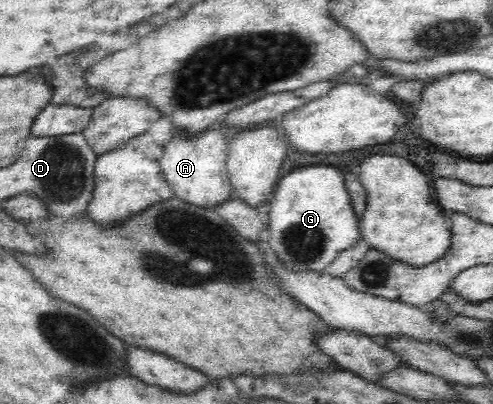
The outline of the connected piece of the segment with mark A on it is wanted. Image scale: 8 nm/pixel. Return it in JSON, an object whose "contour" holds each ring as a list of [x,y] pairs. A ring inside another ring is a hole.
{"contour":[[[206,130],[194,134],[193,138],[174,135],[162,144],[160,159],[161,173],[173,190],[174,196],[194,206],[211,208],[232,197],[227,169],[226,137],[218,130]]]}

